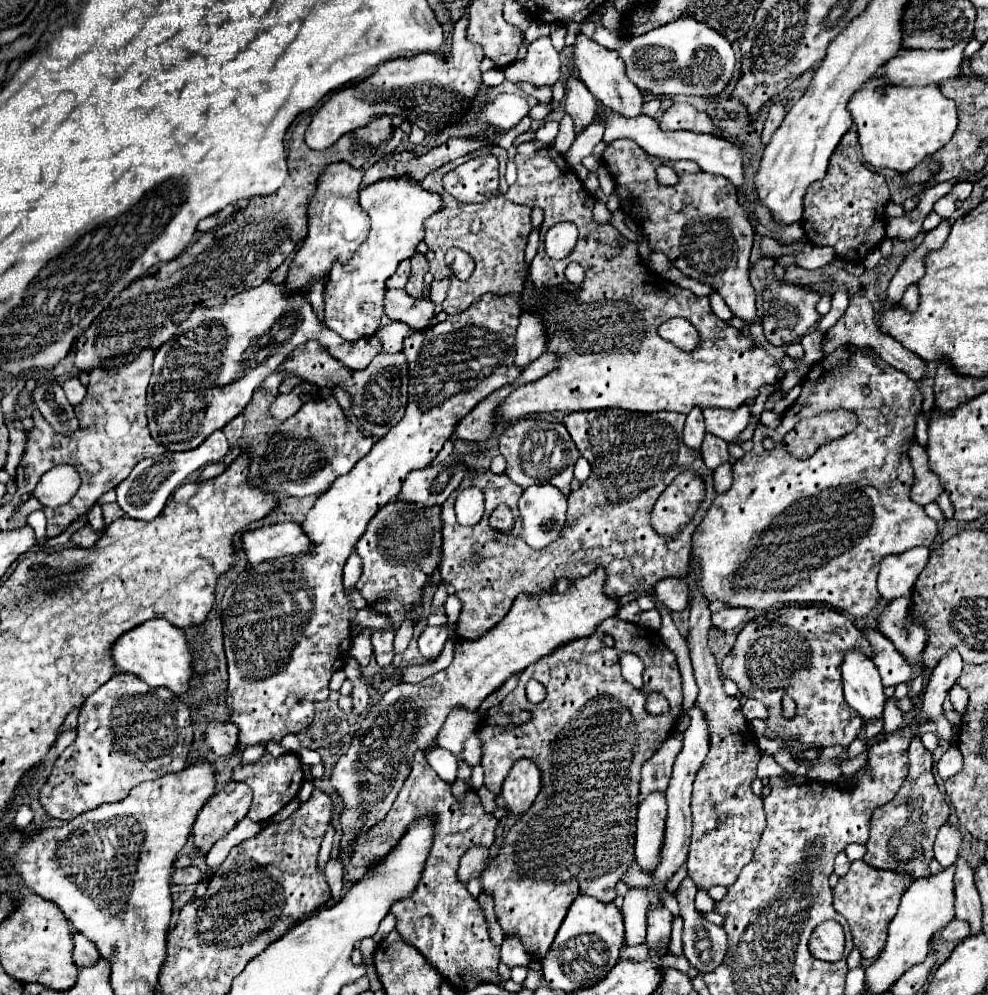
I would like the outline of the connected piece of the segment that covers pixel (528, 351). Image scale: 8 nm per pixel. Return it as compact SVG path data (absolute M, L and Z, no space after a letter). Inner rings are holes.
M530 311L520 315L520 325L516 331L516 365L520 369L528 367L536 357L546 351L548 335L544 333L544 321Z

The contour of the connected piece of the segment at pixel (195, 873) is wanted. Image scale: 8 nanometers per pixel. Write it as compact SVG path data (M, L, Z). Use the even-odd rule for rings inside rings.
M188 867L188 869L182 869L182 871L174 871L172 873L172 881L176 885L194 885L194 883L200 883L204 879L210 879L212 877L212 871L200 871L198 867Z

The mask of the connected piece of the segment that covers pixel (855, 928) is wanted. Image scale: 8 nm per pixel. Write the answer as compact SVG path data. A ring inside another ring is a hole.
M862 859L854 861L846 877L838 881L834 887L834 909L848 921L850 933L854 939L854 947L862 953L866 959L876 959L886 943L886 931L896 915L896 909L900 905L902 895L910 887L912 879L908 875L900 875L894 871L880 871L870 865L866 865Z

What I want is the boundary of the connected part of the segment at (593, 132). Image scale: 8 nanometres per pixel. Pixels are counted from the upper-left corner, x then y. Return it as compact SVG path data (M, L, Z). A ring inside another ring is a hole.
M588 127L588 131L586 133L580 133L578 137L576 137L576 141L572 143L572 147L570 147L570 151L566 153L566 161L570 163L570 165L576 165L576 163L580 163L586 155L590 155L592 153L592 149L602 141L602 135L604 135L604 127Z

